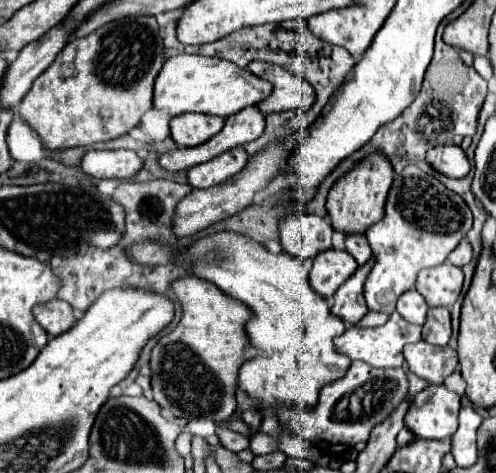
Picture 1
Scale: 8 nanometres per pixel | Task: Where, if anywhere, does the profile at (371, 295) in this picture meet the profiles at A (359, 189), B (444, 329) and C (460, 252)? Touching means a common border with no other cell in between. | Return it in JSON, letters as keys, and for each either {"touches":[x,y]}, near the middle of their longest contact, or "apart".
{"A":{"touches":[385,204]},"B":"apart","C":{"touches":[454,248]}}

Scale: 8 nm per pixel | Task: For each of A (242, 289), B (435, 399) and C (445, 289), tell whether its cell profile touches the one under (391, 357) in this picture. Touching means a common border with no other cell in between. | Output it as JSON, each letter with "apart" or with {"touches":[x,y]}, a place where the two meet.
{"A":{"touches":[339,350]},"B":"apart","C":"apart"}

